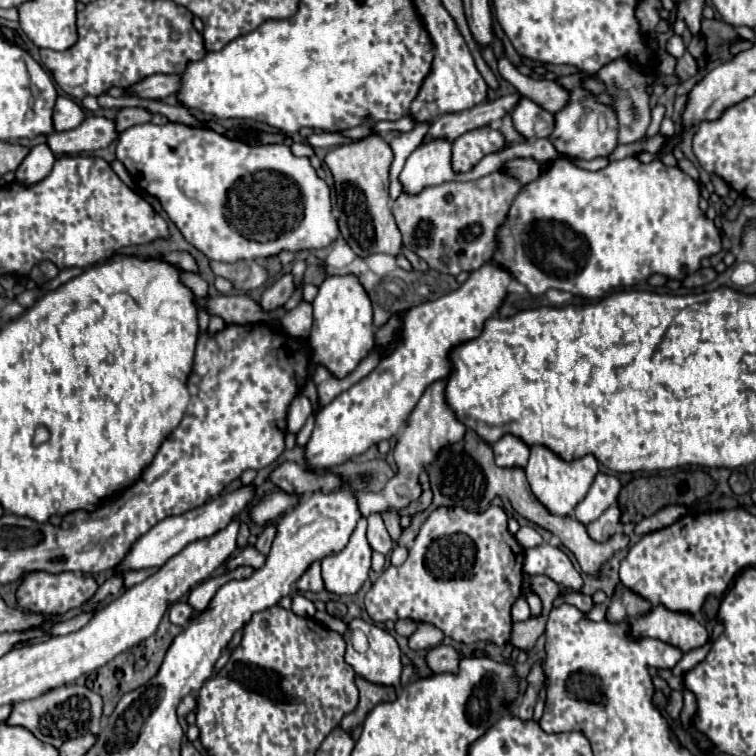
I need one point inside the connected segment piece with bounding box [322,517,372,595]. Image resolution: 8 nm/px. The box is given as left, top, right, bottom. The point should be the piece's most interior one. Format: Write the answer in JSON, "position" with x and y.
{"position":[343,574]}

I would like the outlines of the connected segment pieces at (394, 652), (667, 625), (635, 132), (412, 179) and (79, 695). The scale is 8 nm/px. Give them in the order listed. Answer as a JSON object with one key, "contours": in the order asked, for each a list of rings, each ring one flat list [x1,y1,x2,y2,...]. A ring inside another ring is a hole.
{"contours":[[[352,619,348,627,356,627,364,631,370,647,366,653,358,653,346,641,346,655,344,655,346,663,370,683,398,687,402,673,402,653,396,639,388,631,372,623,368,625,364,619]],[[662,605,652,607,650,615,642,615,642,619,630,619,628,627,632,639,654,637,670,645,676,645,682,651,690,651,708,641,706,627,700,621,696,621,694,615,670,611]],[[618,59,618,61,604,65,596,77,608,87,608,93,616,99,614,109,618,109,618,123,620,123,618,143,634,143,634,141,642,139,646,135,646,129,650,123,650,97,644,91,644,87,654,81,652,73,638,69,636,65,632,65,626,59]],[[434,139,434,143,422,143,406,159,400,173,400,181,406,193,418,193,424,187,450,181,454,169,450,167,450,147,446,139]],[[62,685,38,699,30,699,26,703,16,703,14,711,6,719,8,725,22,725,32,731,40,741,60,747,68,739,76,739,82,735,98,735,102,719,102,697,84,687,84,685]]]}

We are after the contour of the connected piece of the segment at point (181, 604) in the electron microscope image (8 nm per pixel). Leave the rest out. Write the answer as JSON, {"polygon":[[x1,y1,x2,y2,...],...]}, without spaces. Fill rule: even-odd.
{"polygon":[[178,601,178,603,170,605,168,615,170,615,170,621,172,621,174,625,182,625,182,627,184,627,184,625,192,619,194,607,190,607,188,601]]}

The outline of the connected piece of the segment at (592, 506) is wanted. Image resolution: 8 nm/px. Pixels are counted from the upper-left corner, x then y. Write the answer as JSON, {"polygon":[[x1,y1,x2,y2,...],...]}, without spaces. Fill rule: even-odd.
{"polygon":[[598,473,594,477,594,483,590,485,586,497,574,507,574,517,588,525,594,519,598,519,610,505,616,503,616,497,620,493,620,479,610,473]]}

